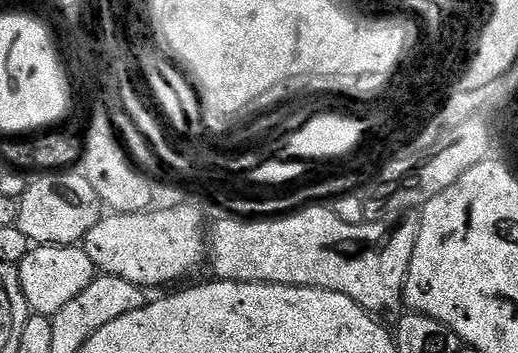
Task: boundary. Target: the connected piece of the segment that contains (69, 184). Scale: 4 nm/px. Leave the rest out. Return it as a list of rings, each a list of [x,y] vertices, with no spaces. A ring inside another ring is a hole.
[[[48,171],[37,181],[33,180],[18,199],[20,214],[17,227],[38,245],[75,245],[83,242],[84,236],[98,223],[102,216],[100,196],[80,171]]]

